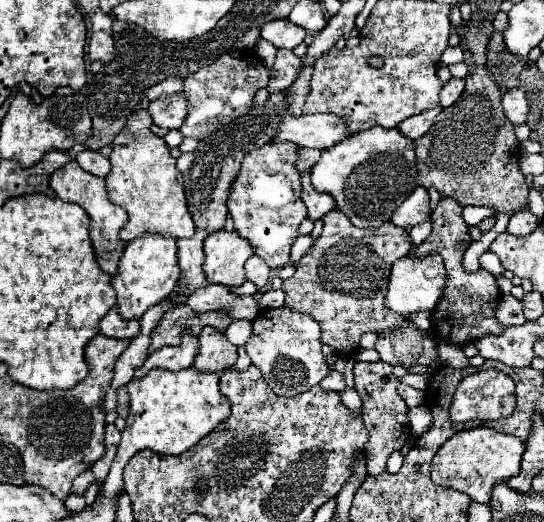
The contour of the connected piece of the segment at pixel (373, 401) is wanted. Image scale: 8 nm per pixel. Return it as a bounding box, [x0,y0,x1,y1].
[353,361,411,475]

